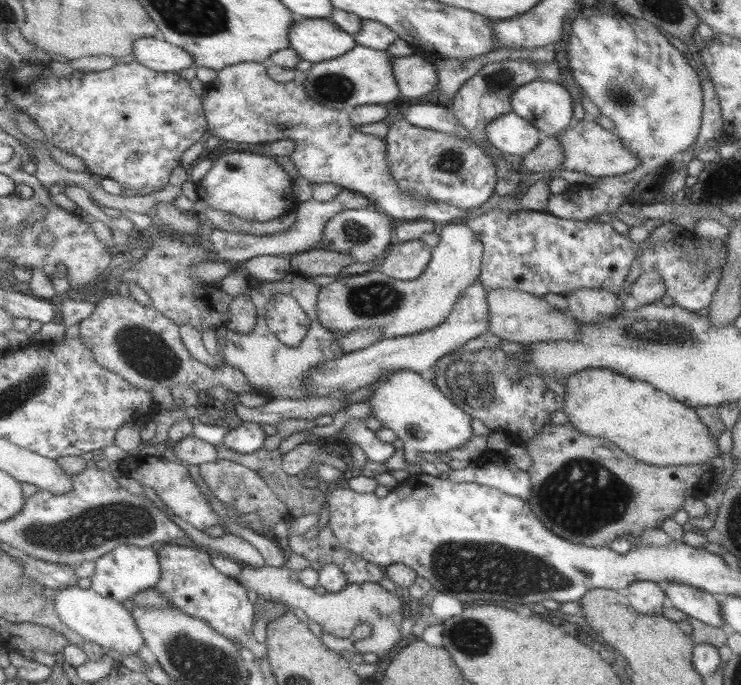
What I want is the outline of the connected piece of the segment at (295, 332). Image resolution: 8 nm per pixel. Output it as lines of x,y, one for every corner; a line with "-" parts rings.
277,292
272,296
266,312
266,322
276,336
288,346
298,348
309,336
312,316
291,294

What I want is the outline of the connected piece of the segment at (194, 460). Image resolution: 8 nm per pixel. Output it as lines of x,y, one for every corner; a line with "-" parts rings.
193,434
176,442
174,451
181,462
190,465
199,466
220,459
219,445
211,444

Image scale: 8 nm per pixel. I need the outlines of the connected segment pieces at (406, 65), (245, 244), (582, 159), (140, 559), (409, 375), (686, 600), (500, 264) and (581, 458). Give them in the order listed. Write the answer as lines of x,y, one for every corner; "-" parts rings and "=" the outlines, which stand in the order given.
424,54
393,56
393,65
398,84
404,96
427,101
439,88
441,77
436,63
=
344,189
334,200
322,202
322,200
312,199
301,204
299,208
299,223
286,232
279,232
272,236
256,236
255,234
244,234
242,232
230,232
218,228
212,230
210,246
217,254
220,261
228,261
245,265
247,261
257,256
276,255
287,256
299,252
309,251
319,248
319,242
324,238
326,227
330,220
343,210
372,207
374,202
361,192
=
588,117
574,121
556,136
564,151
563,161
555,170
574,170
590,176
607,177
630,172
639,166
639,158
622,145
620,138
=
125,544
115,548
108,555
96,561
96,573
92,577
92,587
104,596
123,601
136,593
157,588
163,575
163,566
159,552
152,547
=
412,370
392,372
388,376
382,376
373,386
373,394
367,400
373,409
372,416
380,419
386,428
391,428
404,441
409,461
418,462
421,452
443,456
472,440
475,418
453,402
427,375
=
675,580
671,583
666,591
670,605
706,625
724,629
723,608
711,592
=
499,206
483,215
480,215
474,219
469,219
467,225
473,228
473,231
485,242
485,262
483,267
483,273
481,276
481,281
490,293
493,290
498,290
499,288
514,288
516,290
522,290
524,292
529,292
534,296
544,297
549,292
552,294
568,294
569,292
576,292
579,288
602,288
604,290
611,290
617,288
619,291
624,288
624,282
628,272
630,272
630,266
632,266
638,253
643,248
642,243
636,243
620,233
618,233
610,223
599,222
597,219
590,221
582,220
572,220
565,219
562,217
554,216
548,211
525,211
518,210
516,212
511,212
511,210
502,210
=
568,422
564,425
548,424
534,439
523,443
523,445
527,447
527,451
533,460
533,465
527,470
528,474
530,474
530,482
532,482
533,487
533,496
529,500
531,508
548,528
554,528
554,532
558,532
558,536
565,537
566,540
574,541
576,544
585,544
592,547
608,546
609,542
620,536
631,544
632,549
638,548
637,542
639,541
639,536
645,530
659,527
665,518
673,517
677,510
682,509
686,496
695,496
697,499
702,499
712,492
709,488
714,481
712,461
695,465
670,465
667,467
651,465
630,456
630,454
624,452
607,438
588,436
578,432
578,429
575,429

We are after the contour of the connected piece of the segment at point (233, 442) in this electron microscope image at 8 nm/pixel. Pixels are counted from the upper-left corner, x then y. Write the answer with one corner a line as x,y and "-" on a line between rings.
247,421
230,431
224,442
234,450
252,454
264,449
266,440
268,440
266,428
261,423

